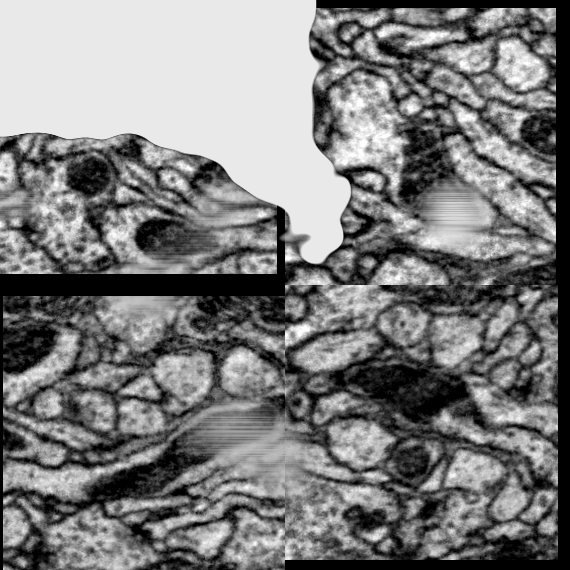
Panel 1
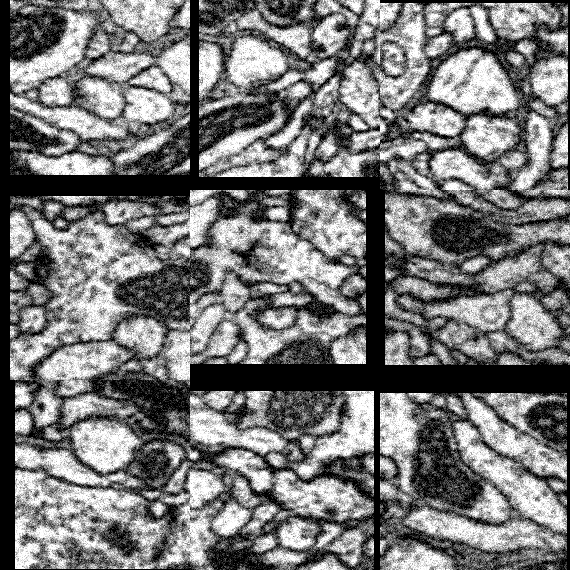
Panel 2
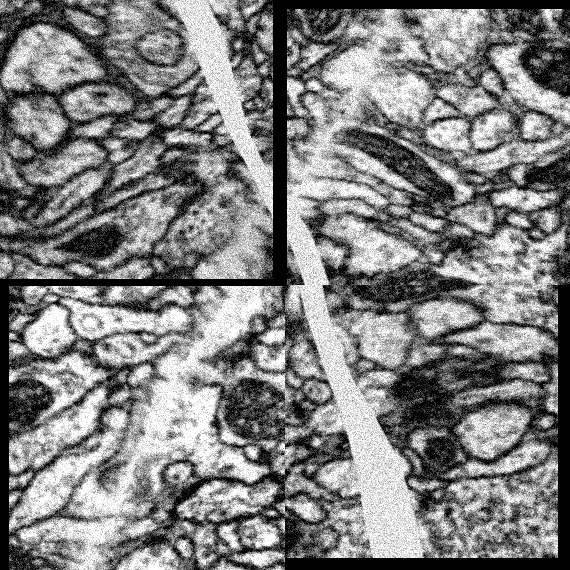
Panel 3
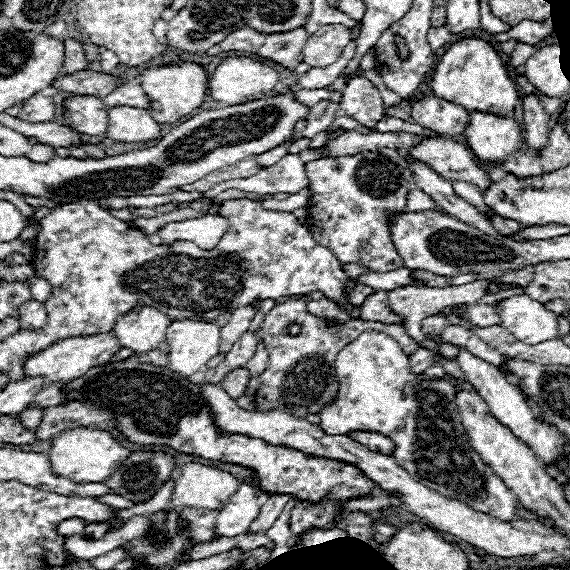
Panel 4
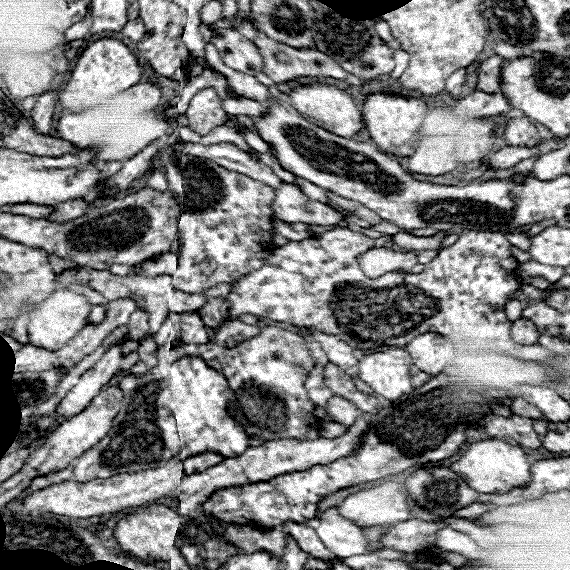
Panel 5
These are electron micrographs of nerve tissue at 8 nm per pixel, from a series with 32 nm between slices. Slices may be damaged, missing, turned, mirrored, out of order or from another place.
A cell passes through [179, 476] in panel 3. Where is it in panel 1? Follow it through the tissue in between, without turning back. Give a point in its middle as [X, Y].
[365, 179]

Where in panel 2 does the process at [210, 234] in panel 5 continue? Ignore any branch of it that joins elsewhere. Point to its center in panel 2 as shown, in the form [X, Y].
[320, 213]

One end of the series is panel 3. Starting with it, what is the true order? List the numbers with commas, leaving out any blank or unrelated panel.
3, 2, 1, 4, 5

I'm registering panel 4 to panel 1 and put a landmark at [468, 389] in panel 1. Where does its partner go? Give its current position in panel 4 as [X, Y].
[202, 396]

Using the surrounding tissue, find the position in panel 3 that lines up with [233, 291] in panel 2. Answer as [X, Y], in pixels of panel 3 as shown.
[294, 308]

